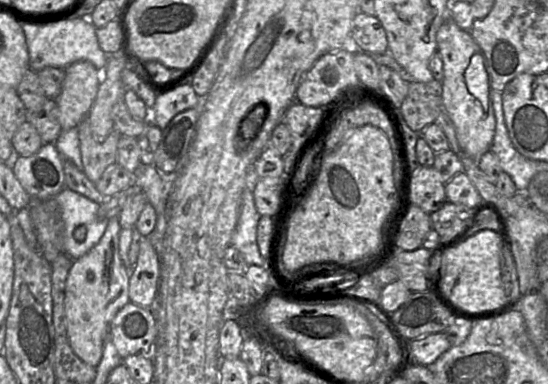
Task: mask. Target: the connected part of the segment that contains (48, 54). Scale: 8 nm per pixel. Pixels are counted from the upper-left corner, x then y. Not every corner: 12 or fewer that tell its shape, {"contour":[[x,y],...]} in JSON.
{"contour":[[88,18],[22,24],[29,68],[65,69],[108,55]]}

